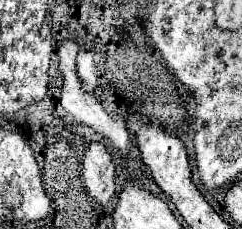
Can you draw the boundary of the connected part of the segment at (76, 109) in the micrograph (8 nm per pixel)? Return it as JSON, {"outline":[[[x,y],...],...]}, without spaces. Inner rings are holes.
{"outline":[[[69,39],[67,41],[61,41],[59,43],[59,49],[57,49],[57,55],[59,55],[59,71],[63,75],[63,87],[61,87],[61,103],[65,107],[67,113],[73,115],[75,121],[79,121],[81,125],[87,125],[91,129],[95,129],[97,133],[101,133],[107,141],[107,145],[111,145],[115,151],[127,155],[129,149],[131,149],[131,133],[127,129],[127,123],[121,115],[117,113],[107,113],[107,109],[103,107],[101,101],[95,99],[93,93],[87,93],[81,89],[81,81],[77,79],[77,71],[75,71],[75,57],[77,57],[77,47],[75,43],[71,43]]]}

